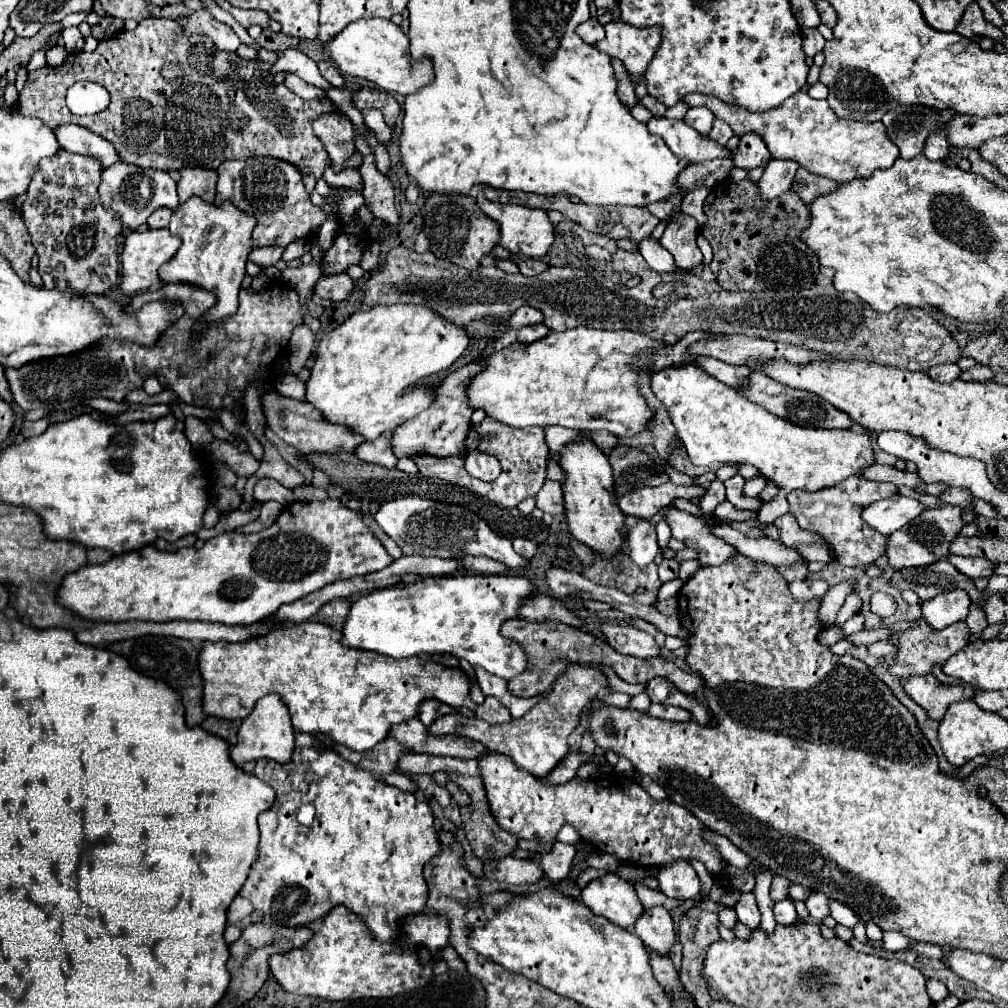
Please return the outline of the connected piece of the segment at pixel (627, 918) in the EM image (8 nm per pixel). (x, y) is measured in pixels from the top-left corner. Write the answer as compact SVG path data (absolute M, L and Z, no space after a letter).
M605 875L599 881L591 881L583 889L581 899L593 913L627 931L633 931L635 921L645 911L635 893L635 887L617 875Z

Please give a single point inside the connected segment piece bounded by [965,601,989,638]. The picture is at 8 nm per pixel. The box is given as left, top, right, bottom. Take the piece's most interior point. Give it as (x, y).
(976, 621)

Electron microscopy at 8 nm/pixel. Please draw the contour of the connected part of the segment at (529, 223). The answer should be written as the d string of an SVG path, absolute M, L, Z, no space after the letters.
M483 191L477 195L477 205L481 207L481 211L495 219L501 225L501 241L499 245L503 245L505 249L509 249L513 255L521 255L521 257L533 257L539 259L547 253L549 245L553 243L553 225L547 217L547 213L543 209L527 209L521 205L501 205L501 203L491 203L485 199Z

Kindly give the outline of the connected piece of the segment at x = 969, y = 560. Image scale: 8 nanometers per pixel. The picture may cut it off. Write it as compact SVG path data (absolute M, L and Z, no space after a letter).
M951 555L947 561L953 563L969 579L979 579L979 577L989 579L995 573L995 565L987 559L983 559L983 557L957 557L957 555Z

